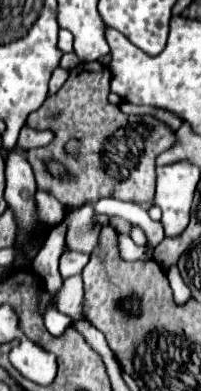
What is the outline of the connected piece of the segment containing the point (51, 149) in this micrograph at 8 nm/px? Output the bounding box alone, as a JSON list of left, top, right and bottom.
[24,61,175,207]

